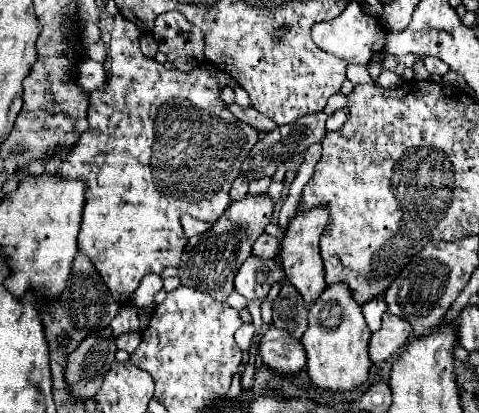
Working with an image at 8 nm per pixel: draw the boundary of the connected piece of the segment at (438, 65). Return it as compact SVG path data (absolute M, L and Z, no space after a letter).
M425 56L425 68L429 74L445 76L449 72L449 66L441 58L433 58L433 56Z

